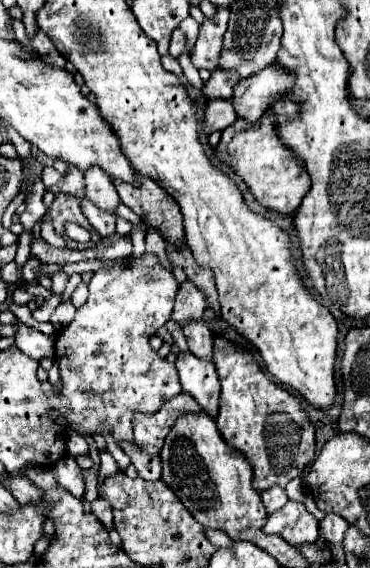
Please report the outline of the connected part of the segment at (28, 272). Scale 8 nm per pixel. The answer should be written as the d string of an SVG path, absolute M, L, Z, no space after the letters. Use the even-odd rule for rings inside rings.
M33 254L29 256L29 260L25 262L25 266L23 266L23 270L21 270L21 274L23 274L23 278L27 280L27 282L31 282L31 284L37 284L37 280L35 280L35 268L39 266L41 262L37 260L37 258L33 258Z

